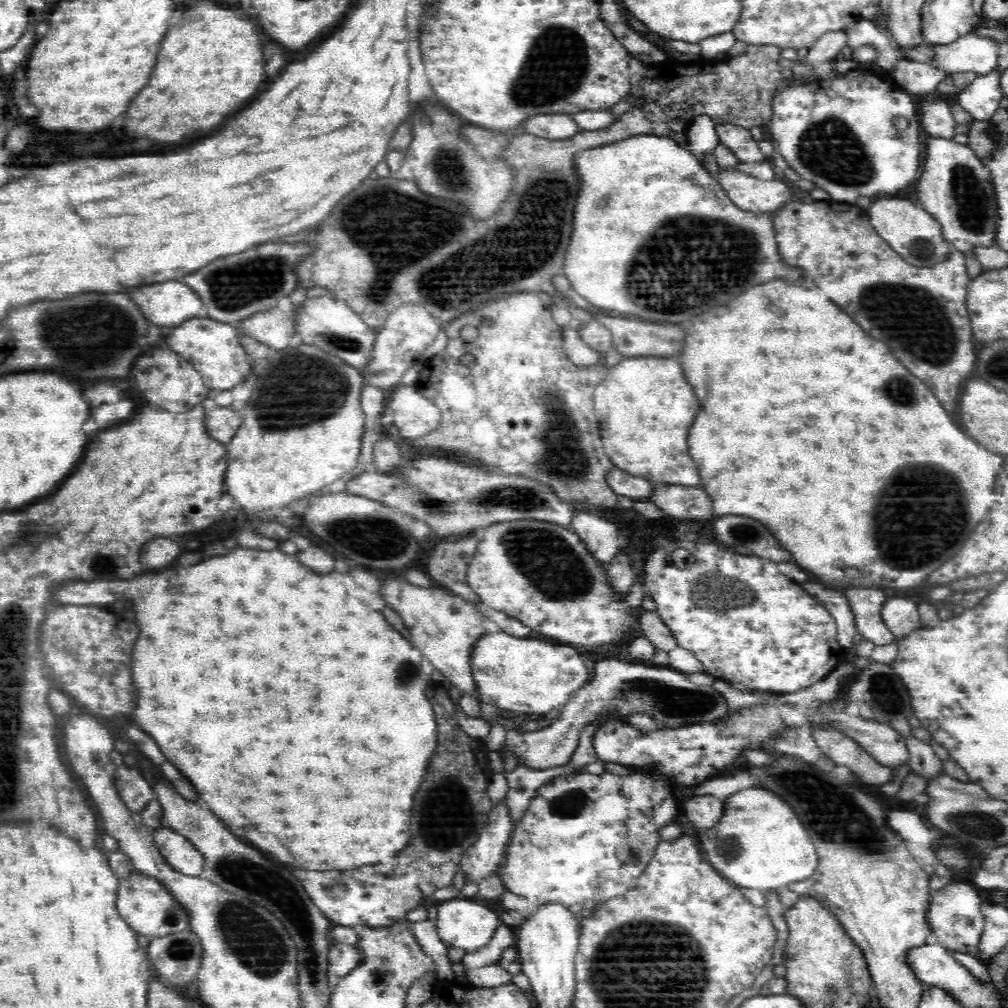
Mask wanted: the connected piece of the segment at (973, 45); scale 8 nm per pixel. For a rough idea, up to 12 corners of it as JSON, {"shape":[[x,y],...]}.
{"shape":[[977,32],[933,47],[934,66],[986,76],[998,65],[998,41]]}

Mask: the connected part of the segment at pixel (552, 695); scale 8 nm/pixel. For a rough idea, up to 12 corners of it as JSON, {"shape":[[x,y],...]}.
{"shape":[[480,634],[486,710],[544,712],[590,680],[573,645]]}

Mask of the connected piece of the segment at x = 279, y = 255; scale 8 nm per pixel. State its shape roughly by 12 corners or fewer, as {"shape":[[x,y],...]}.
{"shape":[[272,240],[182,278],[236,325],[300,285],[312,241]]}

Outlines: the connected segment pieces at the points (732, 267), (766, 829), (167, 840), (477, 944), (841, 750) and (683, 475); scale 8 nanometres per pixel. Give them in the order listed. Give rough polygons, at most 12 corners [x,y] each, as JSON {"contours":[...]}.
{"contours":[[[660,135],[576,153],[565,276],[594,306],[680,324],[780,260]],[[770,790],[726,798],[698,840],[720,875],[764,892],[818,866]],[[152,828],[159,853],[173,869],[198,877],[203,854],[184,835]],[[468,898],[438,904],[444,944],[472,952],[500,923]],[[818,729],[823,754],[879,789],[896,767],[878,762],[850,738]],[[622,358],[594,392],[606,457],[700,484],[678,358]]]}

